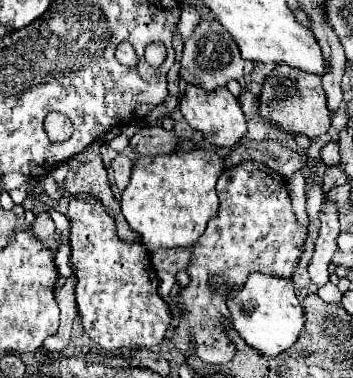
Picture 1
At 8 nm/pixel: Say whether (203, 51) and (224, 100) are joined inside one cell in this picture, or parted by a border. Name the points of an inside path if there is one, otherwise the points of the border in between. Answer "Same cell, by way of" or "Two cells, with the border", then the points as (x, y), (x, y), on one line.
Two cells, with the border (188, 84), (198, 85), (199, 87), (202, 87), (202, 90), (207, 91), (214, 91), (217, 90), (219, 87), (226, 86)

